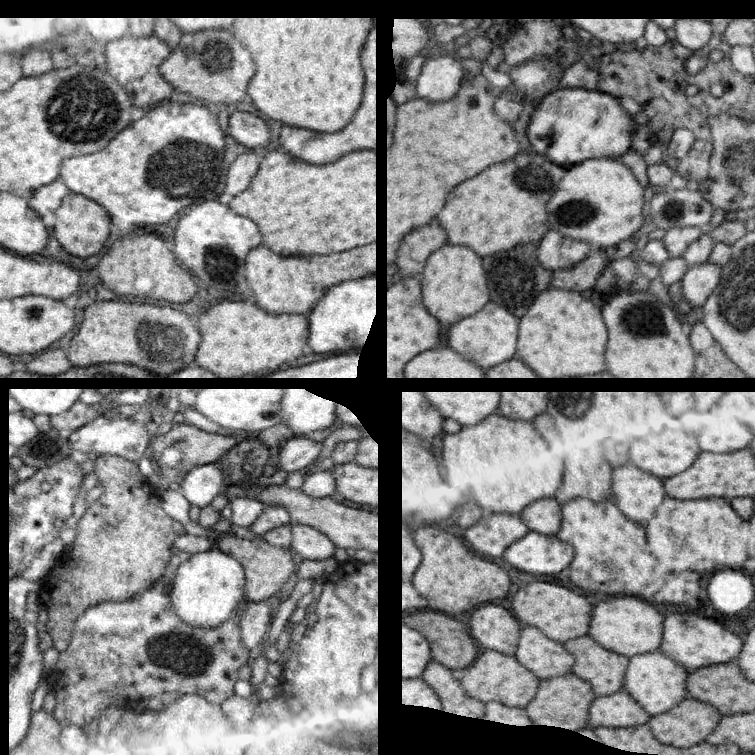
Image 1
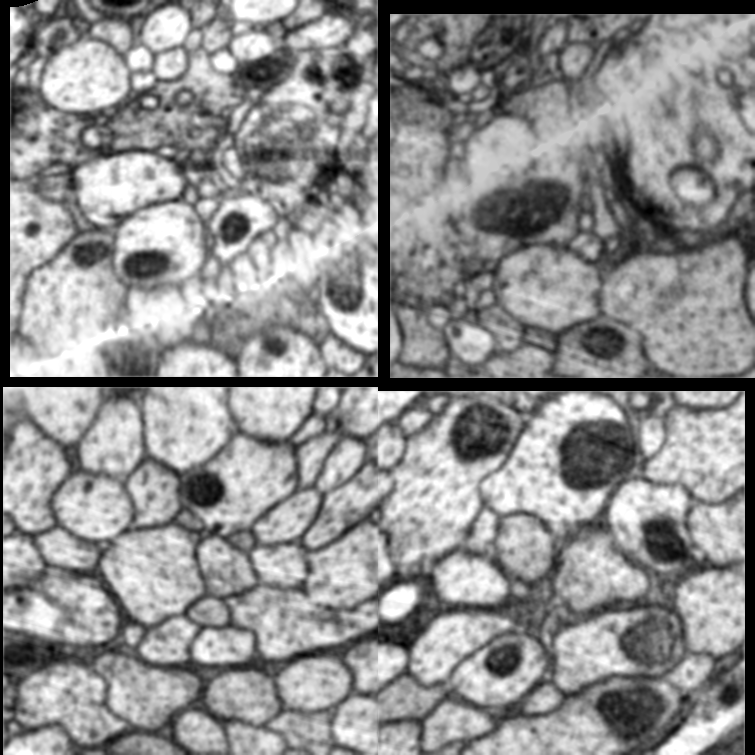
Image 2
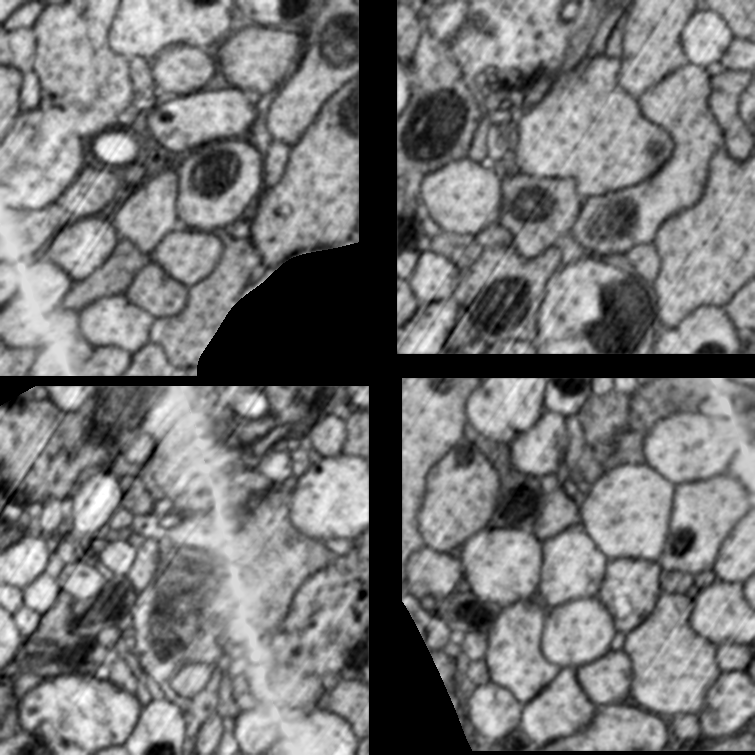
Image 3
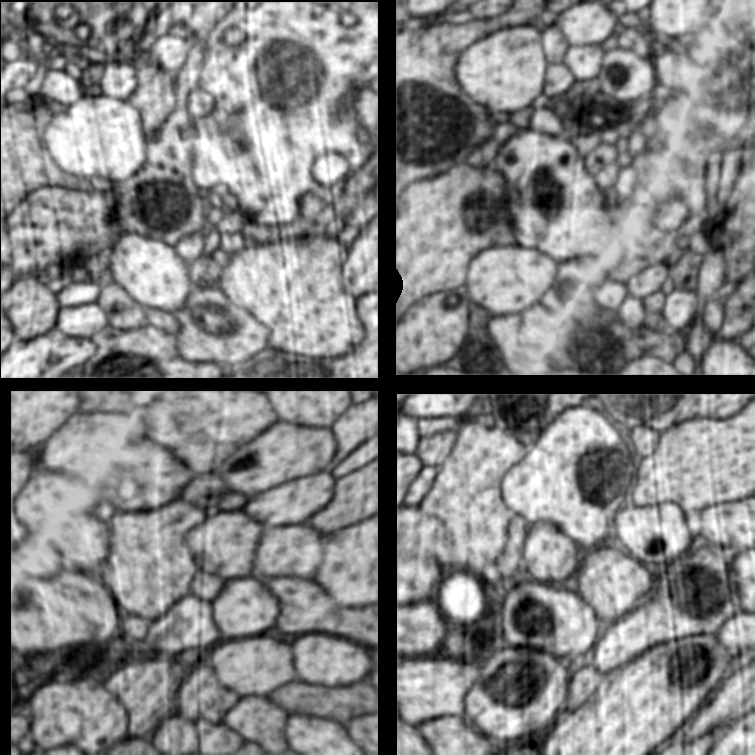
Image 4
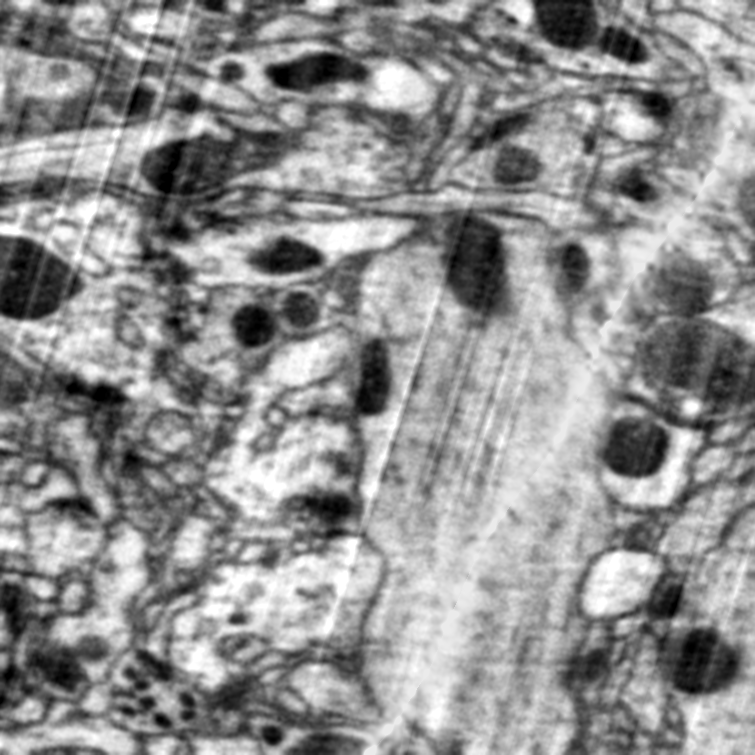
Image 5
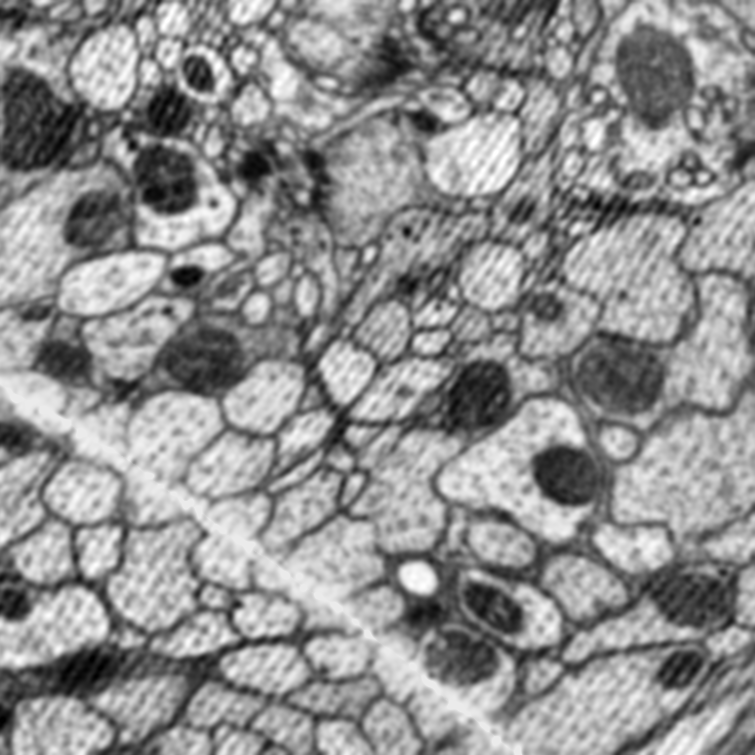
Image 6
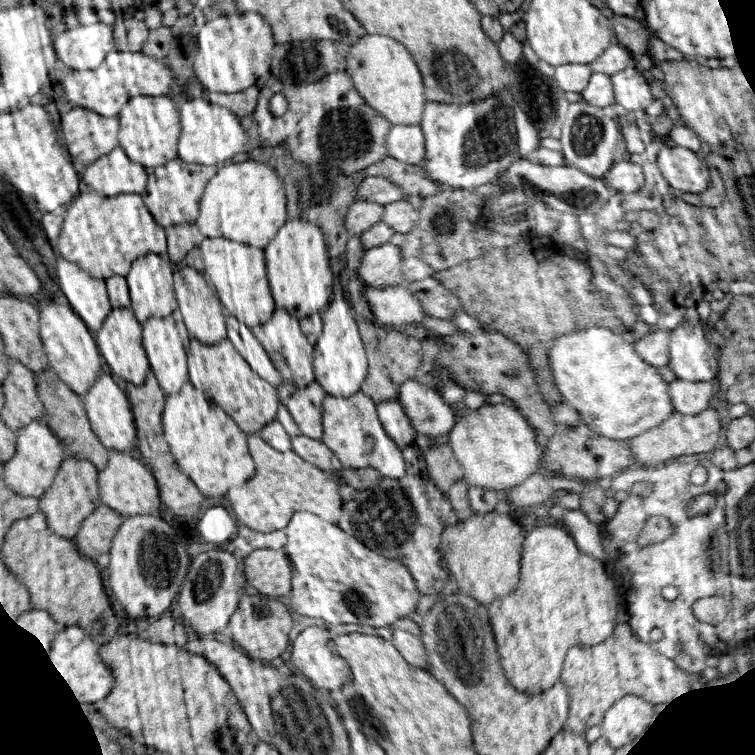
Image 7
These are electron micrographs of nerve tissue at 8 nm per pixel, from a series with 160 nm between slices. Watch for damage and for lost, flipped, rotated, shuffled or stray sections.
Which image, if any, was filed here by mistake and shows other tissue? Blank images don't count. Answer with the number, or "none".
5

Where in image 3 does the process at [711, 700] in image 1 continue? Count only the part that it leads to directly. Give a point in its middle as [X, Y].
[116, 275]

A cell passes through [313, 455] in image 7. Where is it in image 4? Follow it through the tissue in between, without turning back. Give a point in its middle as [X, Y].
[431, 451]

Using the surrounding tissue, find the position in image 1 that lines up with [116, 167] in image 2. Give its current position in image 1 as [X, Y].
[588, 106]

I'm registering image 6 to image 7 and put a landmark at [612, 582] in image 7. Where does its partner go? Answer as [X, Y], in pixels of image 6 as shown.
[642, 210]

